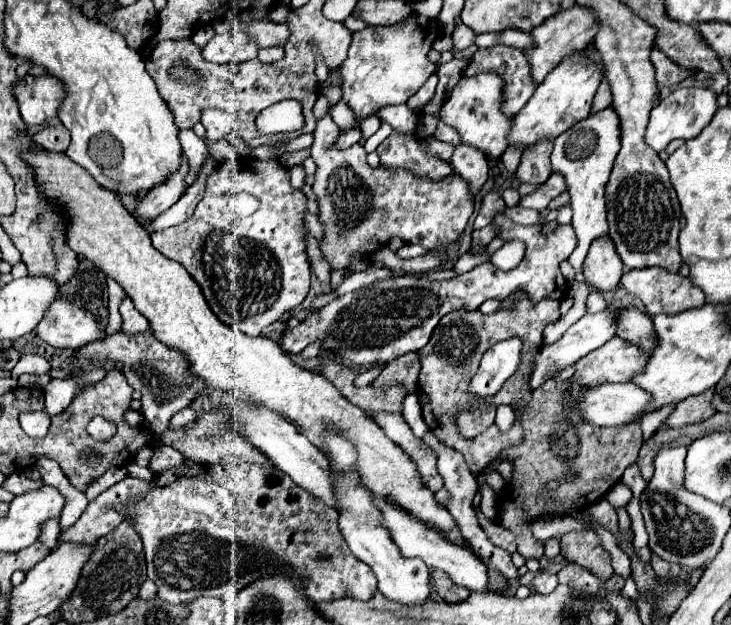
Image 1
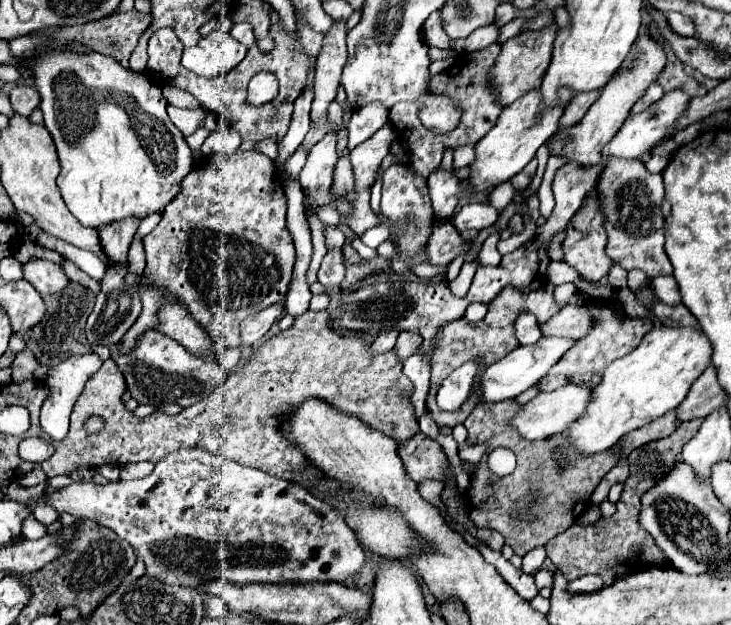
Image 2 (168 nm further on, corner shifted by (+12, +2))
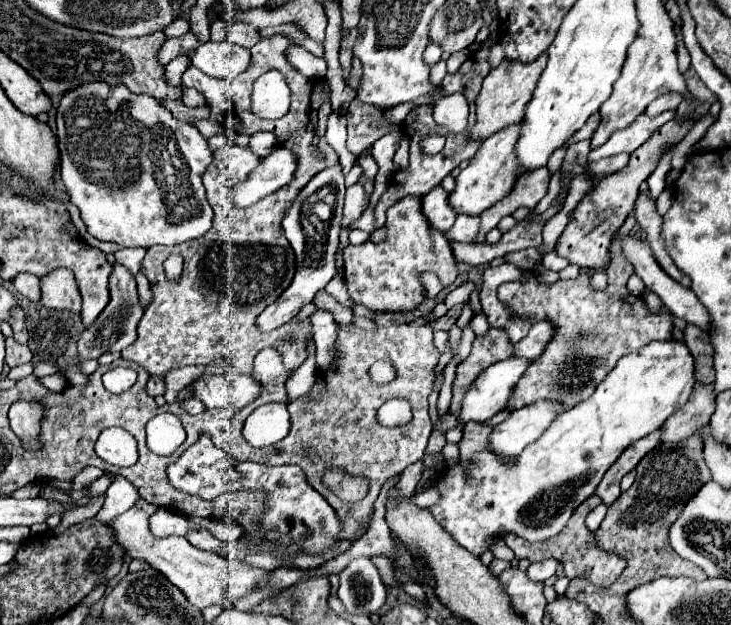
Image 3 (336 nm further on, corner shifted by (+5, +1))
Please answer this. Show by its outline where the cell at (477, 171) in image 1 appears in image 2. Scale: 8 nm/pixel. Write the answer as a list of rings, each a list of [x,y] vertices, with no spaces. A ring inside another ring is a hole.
[[[440,167],[428,177],[428,191],[436,219],[450,219],[454,215],[460,189],[462,183],[454,175],[454,171],[444,171]]]

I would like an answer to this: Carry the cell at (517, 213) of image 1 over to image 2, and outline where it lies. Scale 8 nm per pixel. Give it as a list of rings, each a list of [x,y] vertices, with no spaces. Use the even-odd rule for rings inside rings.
[[[470,203],[464,205],[454,217],[452,217],[452,225],[458,231],[466,231],[466,229],[484,229],[490,227],[492,223],[496,223],[498,213],[492,205],[484,205],[484,203]]]

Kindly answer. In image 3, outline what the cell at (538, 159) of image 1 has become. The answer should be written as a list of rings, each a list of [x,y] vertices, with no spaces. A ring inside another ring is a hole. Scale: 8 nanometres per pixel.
[[[547,166],[523,174],[515,182],[515,186],[513,186],[509,196],[505,196],[501,202],[493,204],[491,208],[487,208],[481,214],[481,230],[477,234],[477,242],[483,242],[485,234],[491,228],[495,228],[503,216],[513,214],[521,206],[535,208],[535,204],[547,194],[547,184],[549,184],[549,170],[547,170]]]

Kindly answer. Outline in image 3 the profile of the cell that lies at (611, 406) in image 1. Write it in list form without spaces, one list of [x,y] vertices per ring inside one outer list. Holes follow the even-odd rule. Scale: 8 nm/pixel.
[[[539,400],[513,410],[505,422],[495,426],[489,438],[491,450],[495,450],[495,454],[519,456],[525,446],[541,438],[541,434],[561,412],[565,412],[565,406],[557,400]]]

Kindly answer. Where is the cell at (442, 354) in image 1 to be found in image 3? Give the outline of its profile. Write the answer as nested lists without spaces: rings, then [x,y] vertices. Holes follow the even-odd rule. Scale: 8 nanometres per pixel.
[[[491,326],[485,336],[477,336],[473,340],[471,354],[457,366],[457,374],[455,374],[455,382],[453,382],[453,400],[451,400],[451,408],[449,408],[449,412],[453,416],[459,416],[461,402],[463,402],[471,382],[475,382],[475,378],[491,364],[511,358],[513,350],[515,350],[515,346],[509,342],[507,332],[501,328]]]

